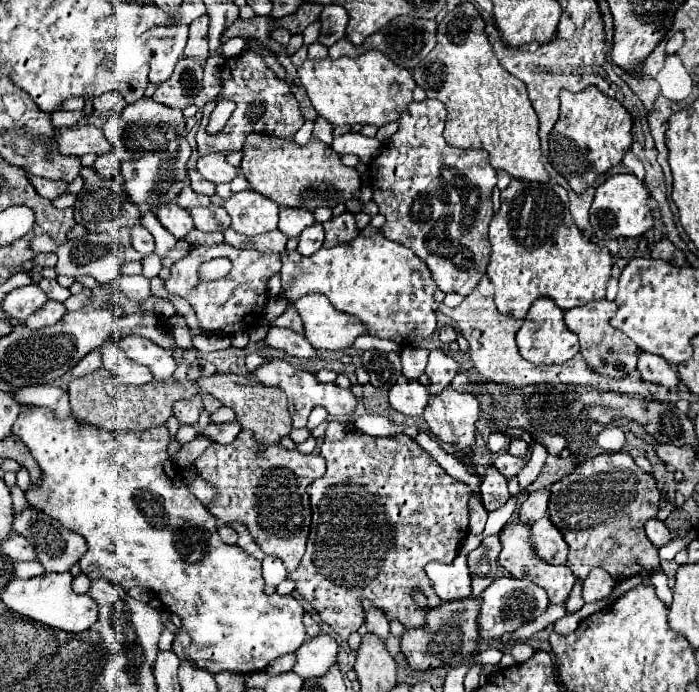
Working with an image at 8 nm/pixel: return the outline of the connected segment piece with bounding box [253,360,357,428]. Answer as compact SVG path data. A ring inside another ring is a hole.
M271 360L271 362L265 362L261 368L257 368L253 372L253 376L265 384L265 386L273 386L273 388L281 388L285 394L287 394L287 400L289 400L289 414L293 418L293 428L303 428L307 424L307 418L309 418L309 412L315 408L315 406L325 406L327 412L331 416L337 416L337 418L347 418L343 422L351 422L351 416L355 406L357 406L357 400L353 396L351 390L343 390L339 388L335 382L319 382L315 374L311 372L305 372L305 370L299 370L295 366L291 366L289 362L285 360Z

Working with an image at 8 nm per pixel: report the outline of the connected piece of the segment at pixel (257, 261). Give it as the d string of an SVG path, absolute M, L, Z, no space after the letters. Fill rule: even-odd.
M227 242L213 246L193 246L191 252L171 266L171 276L165 280L165 288L169 294L185 298L199 320L201 332L219 332L219 334L235 334L251 326L265 302L267 302L267 282L281 268L279 254L263 254L257 250L237 250ZM217 256L227 256L233 262L233 270L219 280L201 280L199 268L203 262L209 262Z

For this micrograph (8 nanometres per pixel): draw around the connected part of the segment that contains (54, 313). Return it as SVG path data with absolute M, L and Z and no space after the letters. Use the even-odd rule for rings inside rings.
M47 300L47 304L43 304L41 308L37 308L37 312L33 312L23 324L29 328L43 328L43 326L51 326L55 322L59 322L65 314L65 306L63 302L57 300Z

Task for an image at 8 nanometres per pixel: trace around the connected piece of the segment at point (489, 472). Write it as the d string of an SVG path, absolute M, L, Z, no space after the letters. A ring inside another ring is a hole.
M493 464L485 466L485 476L481 482L481 500L483 506L491 512L501 508L509 500L509 490L507 490L507 480Z

